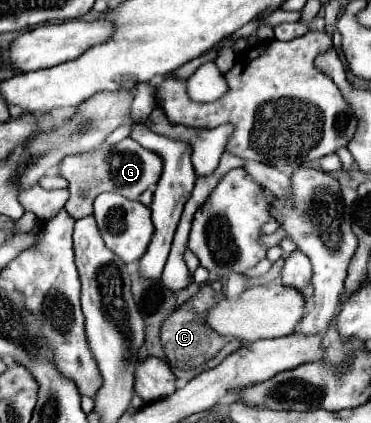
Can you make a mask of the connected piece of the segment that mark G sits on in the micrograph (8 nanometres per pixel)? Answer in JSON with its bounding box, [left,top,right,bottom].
[59,138,163,220]

